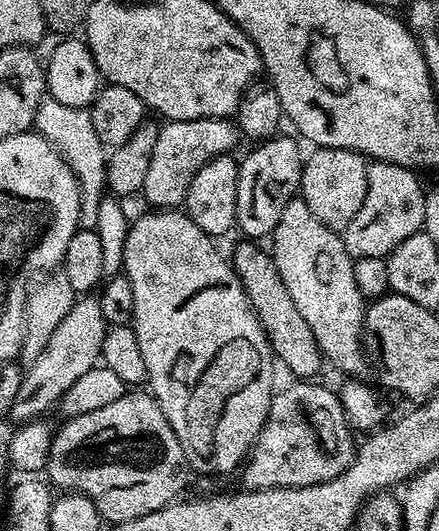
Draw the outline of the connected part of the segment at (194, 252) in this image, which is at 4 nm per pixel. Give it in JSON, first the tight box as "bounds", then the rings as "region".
{"bounds":[123,209,274,473],"region":[[[161,209],[159,211],[147,211],[140,218],[131,222],[124,248],[123,276],[130,279],[130,287],[134,287],[134,315],[131,327],[138,335],[138,348],[142,351],[142,359],[146,359],[146,371],[148,372],[147,388],[155,397],[158,407],[162,407],[162,415],[170,423],[174,435],[178,435],[178,443],[182,443],[184,459],[189,470],[196,473],[232,473],[243,466],[247,456],[252,452],[252,444],[258,439],[262,427],[266,423],[266,415],[270,411],[272,394],[272,361],[274,365],[274,354],[268,337],[260,321],[256,318],[256,312],[244,293],[240,282],[240,276],[232,268],[229,258],[223,257],[216,250],[217,242],[208,236],[198,223],[188,218],[187,212],[176,209]]]}

